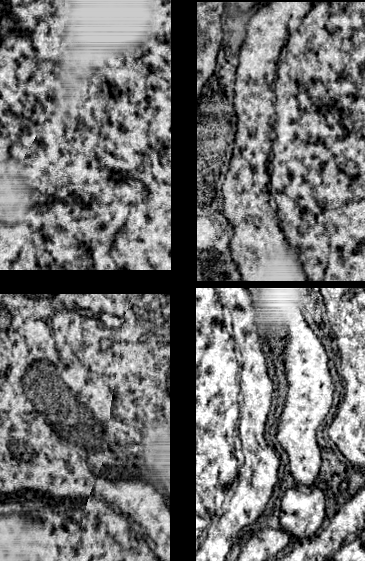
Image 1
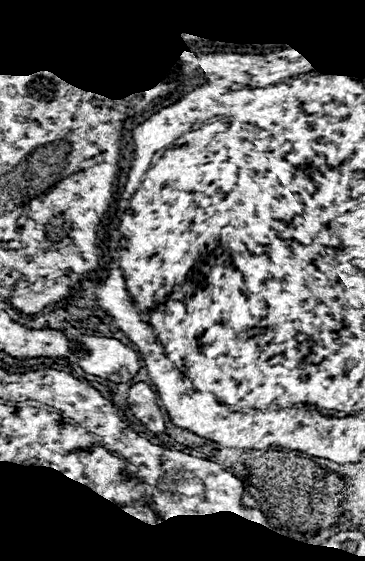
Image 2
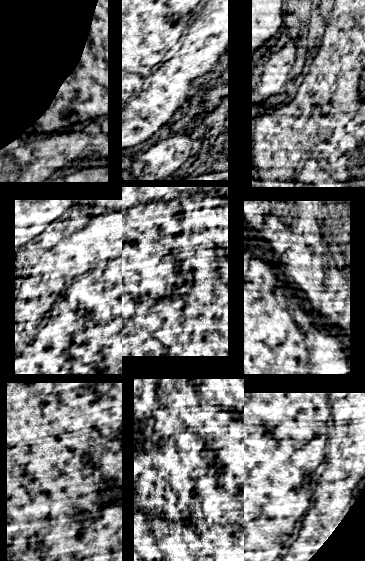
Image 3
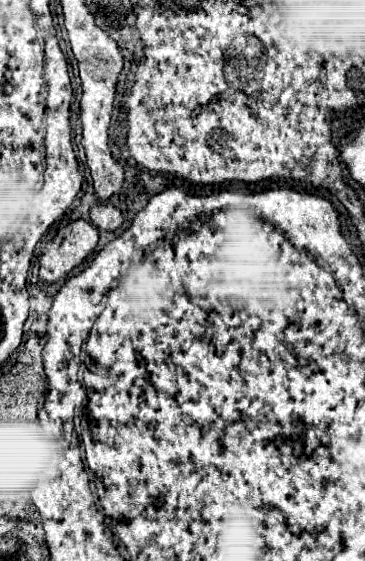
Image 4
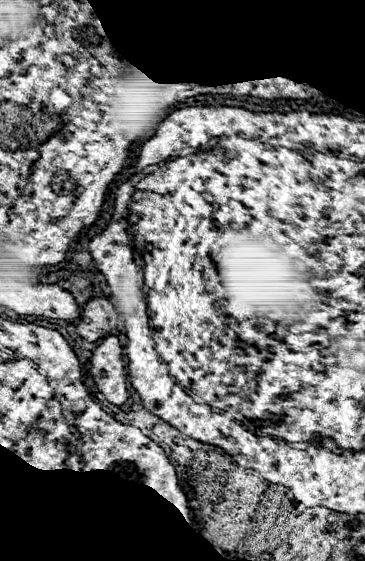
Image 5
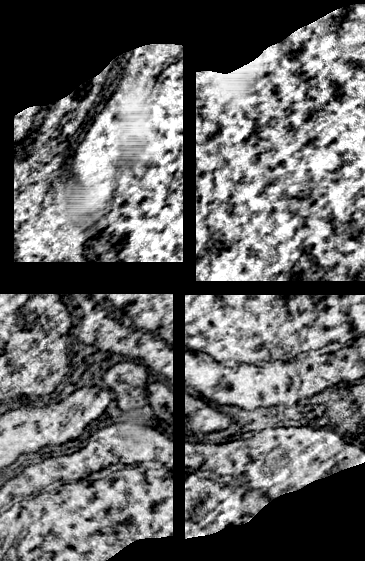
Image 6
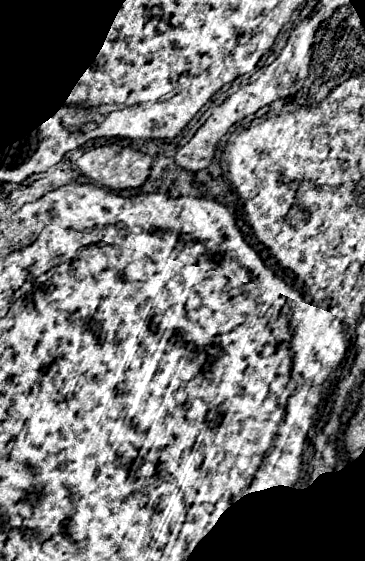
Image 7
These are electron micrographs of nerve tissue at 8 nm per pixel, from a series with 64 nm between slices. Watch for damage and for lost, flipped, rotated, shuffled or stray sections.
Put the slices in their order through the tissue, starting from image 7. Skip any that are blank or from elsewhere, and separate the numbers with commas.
7, 4, 5, 6, 1, 2, 3

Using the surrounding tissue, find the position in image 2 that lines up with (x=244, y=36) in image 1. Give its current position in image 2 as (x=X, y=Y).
(x=190, y=431)

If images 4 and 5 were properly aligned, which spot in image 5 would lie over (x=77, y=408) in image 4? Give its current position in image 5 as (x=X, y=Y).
(x=247, y=428)

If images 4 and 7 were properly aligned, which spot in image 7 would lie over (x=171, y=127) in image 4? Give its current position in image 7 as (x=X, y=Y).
(x=282, y=173)

